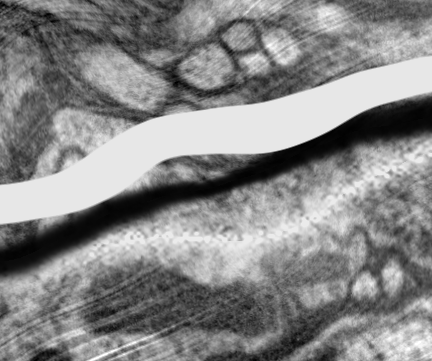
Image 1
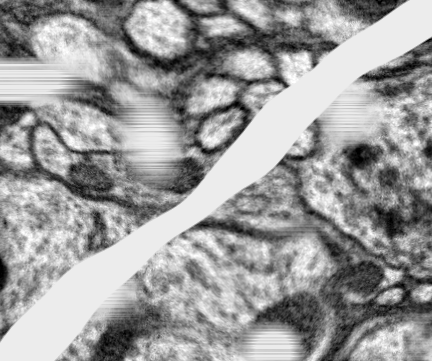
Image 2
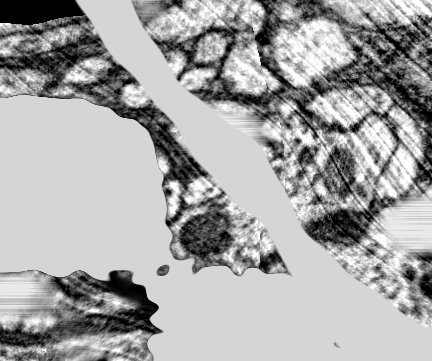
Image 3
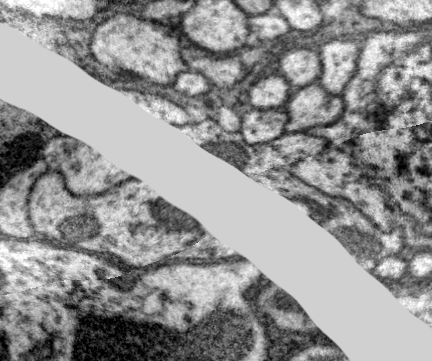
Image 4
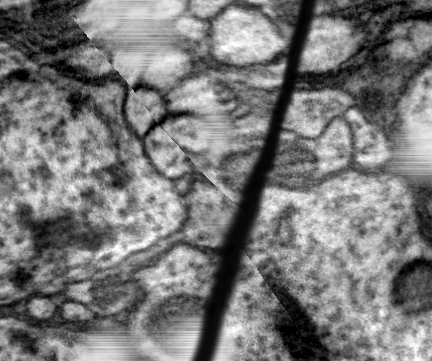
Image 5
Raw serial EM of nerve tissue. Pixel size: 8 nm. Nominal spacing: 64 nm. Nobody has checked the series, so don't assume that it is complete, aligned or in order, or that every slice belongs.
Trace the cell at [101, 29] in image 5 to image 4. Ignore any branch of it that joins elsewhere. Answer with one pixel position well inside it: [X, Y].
[401, 3]

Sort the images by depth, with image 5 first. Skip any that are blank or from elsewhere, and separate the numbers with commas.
5, 2, 4, 1, 3

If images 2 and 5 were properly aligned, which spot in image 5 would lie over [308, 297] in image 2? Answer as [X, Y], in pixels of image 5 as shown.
[171, 299]

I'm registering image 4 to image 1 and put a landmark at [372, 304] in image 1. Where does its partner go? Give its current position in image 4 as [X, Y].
[397, 279]

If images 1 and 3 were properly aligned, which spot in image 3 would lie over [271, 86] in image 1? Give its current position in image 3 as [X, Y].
[155, 118]

